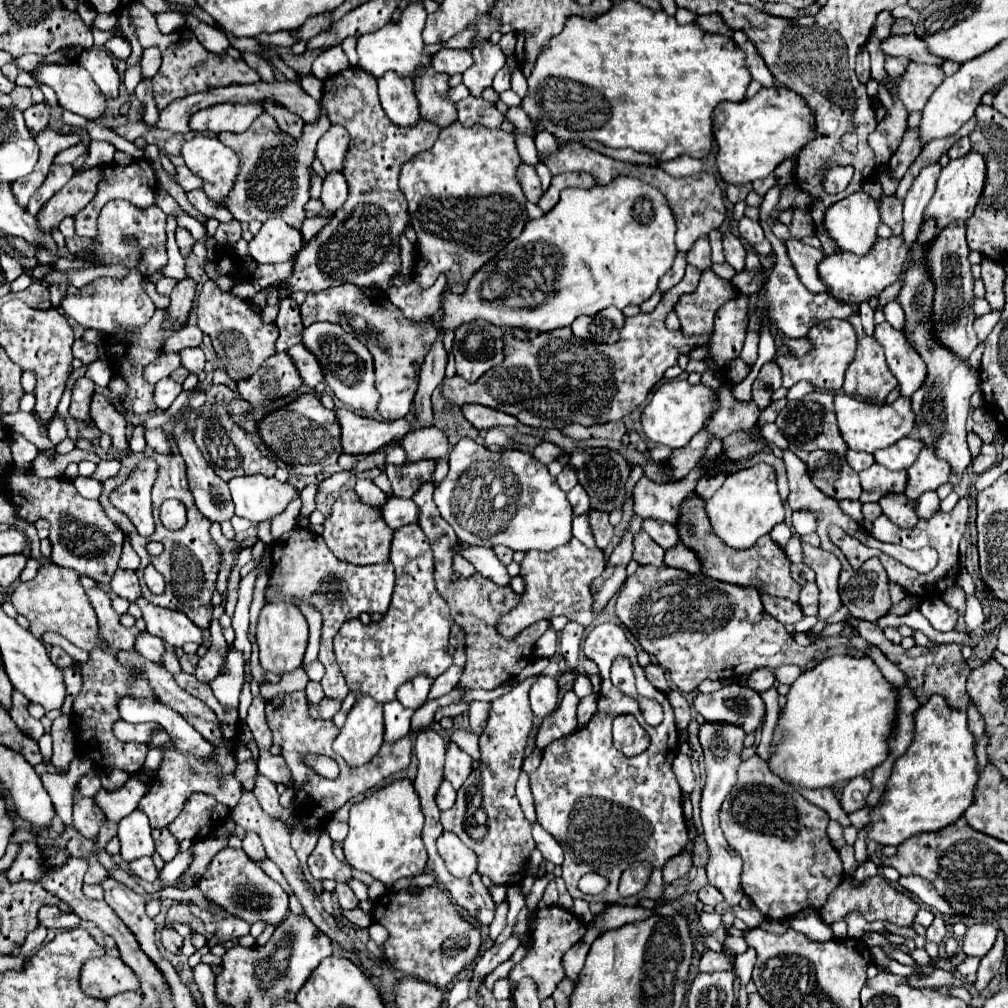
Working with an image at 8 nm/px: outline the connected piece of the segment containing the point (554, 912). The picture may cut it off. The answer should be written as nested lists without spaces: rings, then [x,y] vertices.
[[[553,905],[553,907],[541,909],[541,917],[535,915],[535,923],[531,919],[529,929],[531,929],[531,937],[535,939],[535,945],[527,953],[525,961],[521,961],[519,965],[515,965],[511,969],[508,977],[511,981],[515,981],[515,983],[521,977],[533,977],[537,981],[537,987],[539,987],[539,997],[547,999],[547,997],[553,995],[555,987],[565,979],[565,969],[563,969],[563,963],[561,963],[565,951],[569,951],[575,943],[579,943],[583,939],[587,927],[585,927],[583,921],[579,921],[577,917],[573,917],[569,911]]]

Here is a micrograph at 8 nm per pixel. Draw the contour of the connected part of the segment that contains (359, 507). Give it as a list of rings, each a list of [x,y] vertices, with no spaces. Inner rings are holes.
[[[345,491],[337,497],[333,503],[331,515],[325,519],[325,543],[333,551],[333,555],[345,563],[351,565],[373,565],[373,563],[385,563],[389,561],[389,549],[393,539],[393,529],[385,525],[385,521],[379,517],[379,513],[361,503],[355,491]]]

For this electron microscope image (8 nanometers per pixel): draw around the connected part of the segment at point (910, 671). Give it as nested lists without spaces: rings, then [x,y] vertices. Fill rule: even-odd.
[[[847,615],[845,621],[849,623],[851,629],[857,629],[859,635],[861,635],[865,641],[875,643],[875,645],[883,651],[883,655],[885,655],[891,663],[895,663],[895,665],[907,675],[909,687],[911,687],[911,691],[917,695],[917,699],[919,699],[921,703],[927,703],[931,695],[939,693],[939,695],[943,695],[943,697],[947,699],[947,703],[949,703],[953,709],[961,709],[961,711],[967,709],[967,705],[969,705],[969,695],[967,695],[967,691],[965,691],[965,681],[967,681],[971,669],[967,667],[967,663],[965,663],[965,659],[963,659],[963,655],[961,655],[961,645],[949,643],[949,645],[937,645],[937,647],[933,647],[933,649],[915,645],[913,649],[905,651],[901,645],[893,645],[893,643],[883,635],[883,631],[881,631],[875,623],[855,619],[853,615]]]

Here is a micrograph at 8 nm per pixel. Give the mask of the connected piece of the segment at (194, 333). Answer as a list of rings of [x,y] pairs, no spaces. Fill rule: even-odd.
[[[183,327],[167,339],[162,351],[179,353],[185,347],[199,347],[199,345],[201,345],[201,329],[199,327]]]

